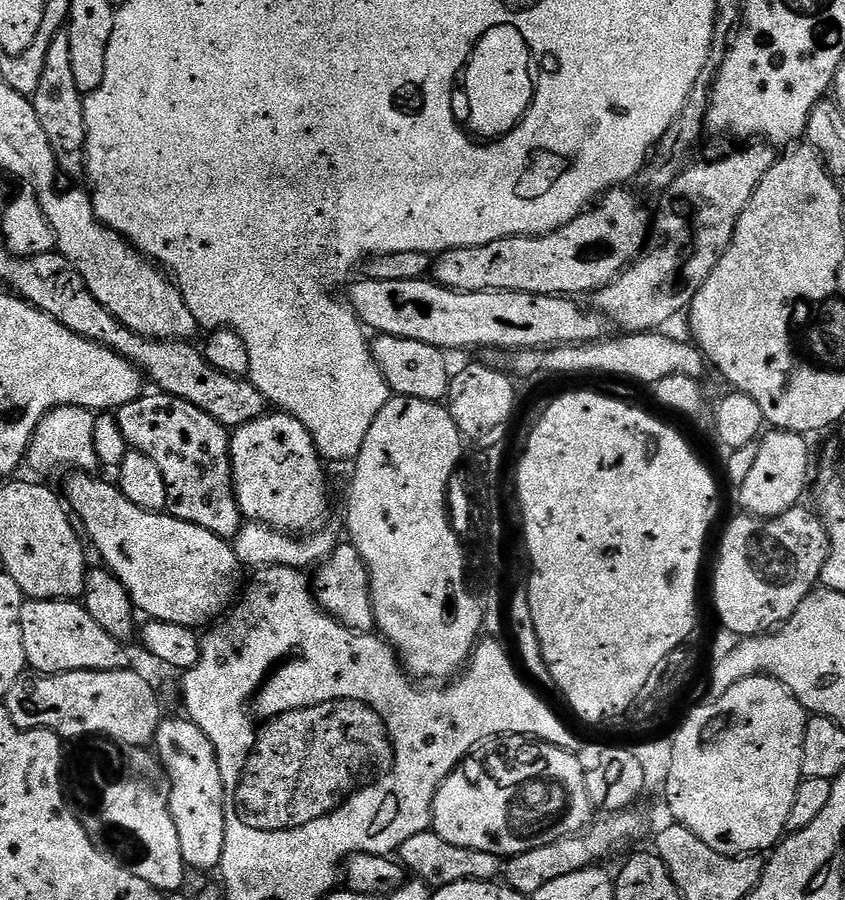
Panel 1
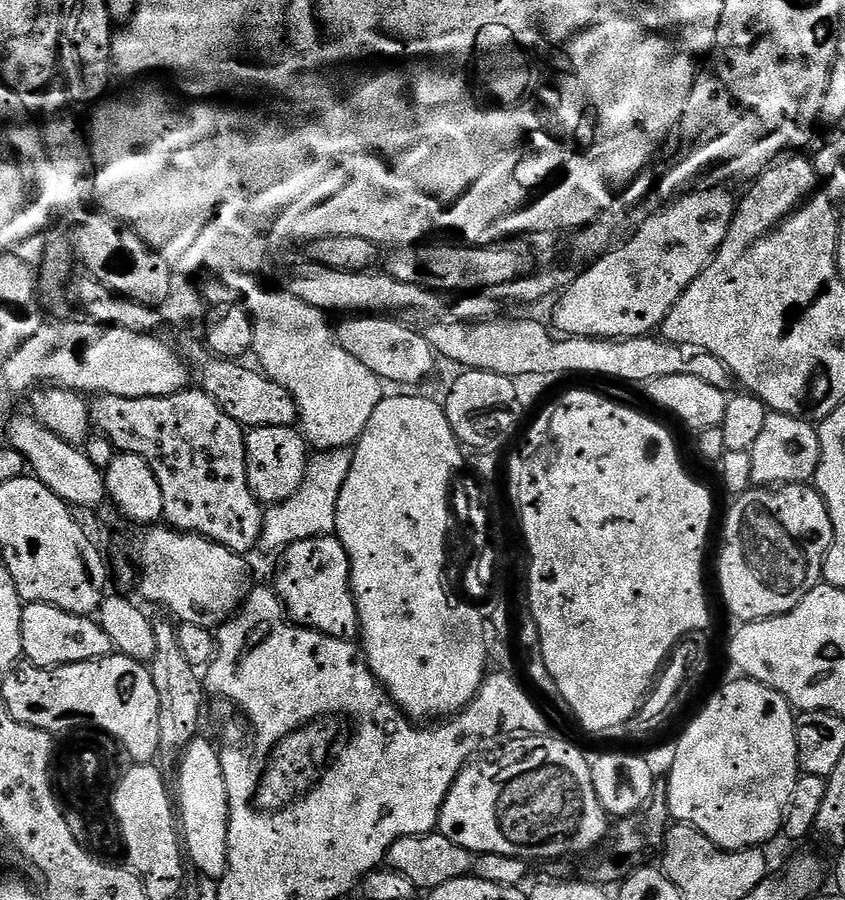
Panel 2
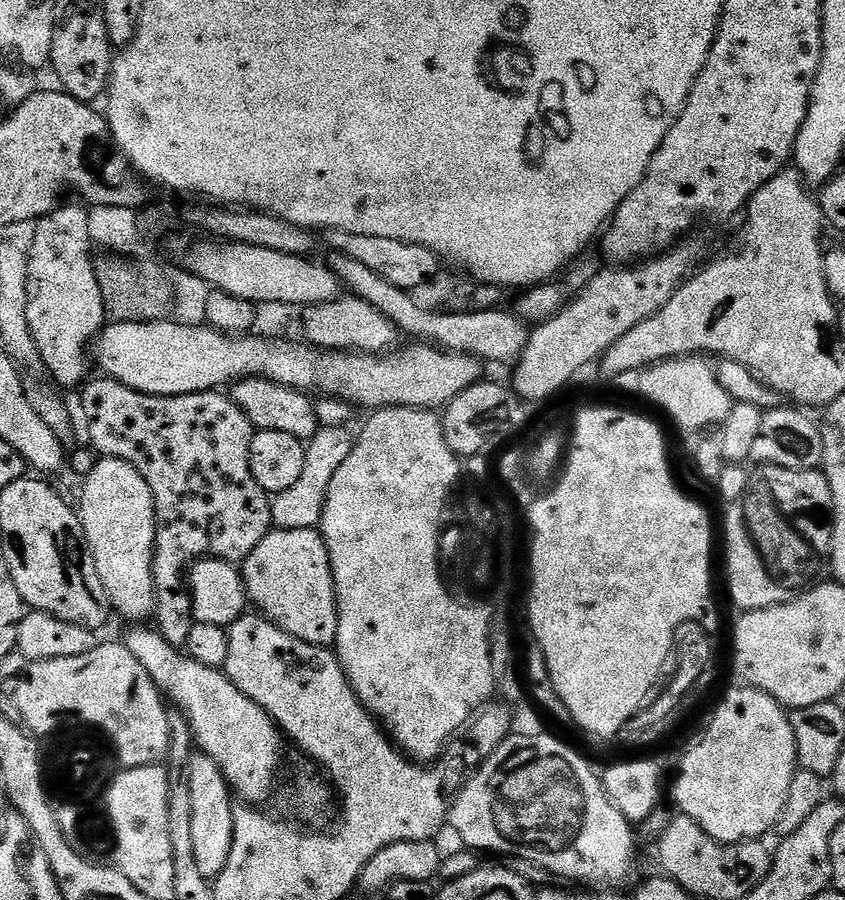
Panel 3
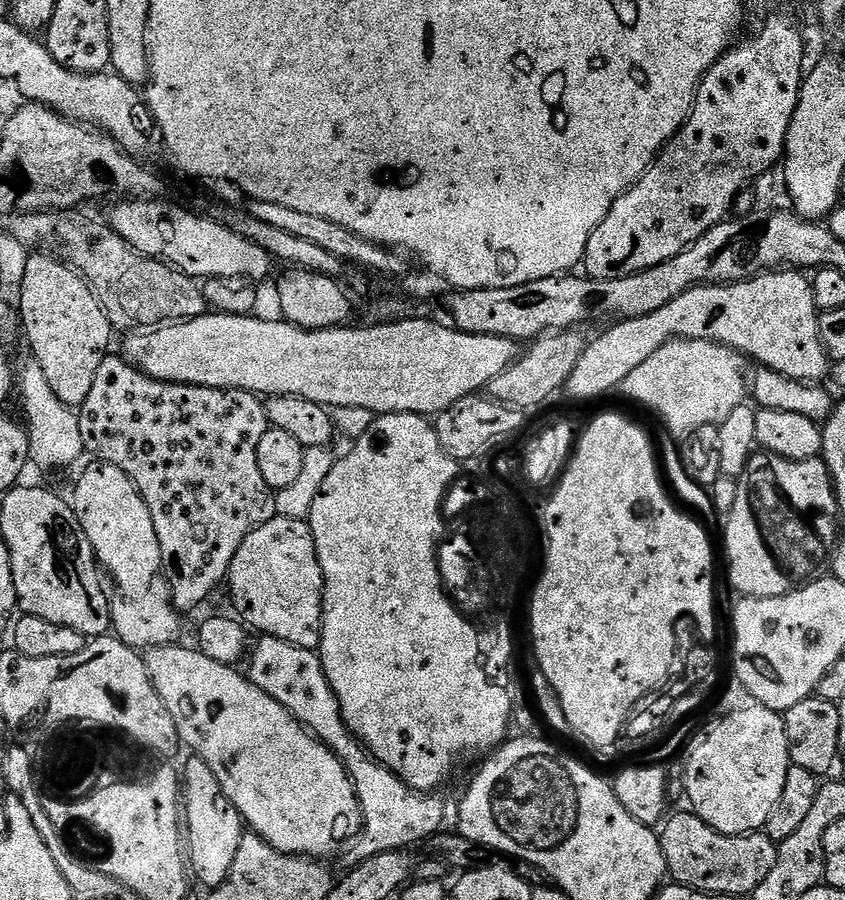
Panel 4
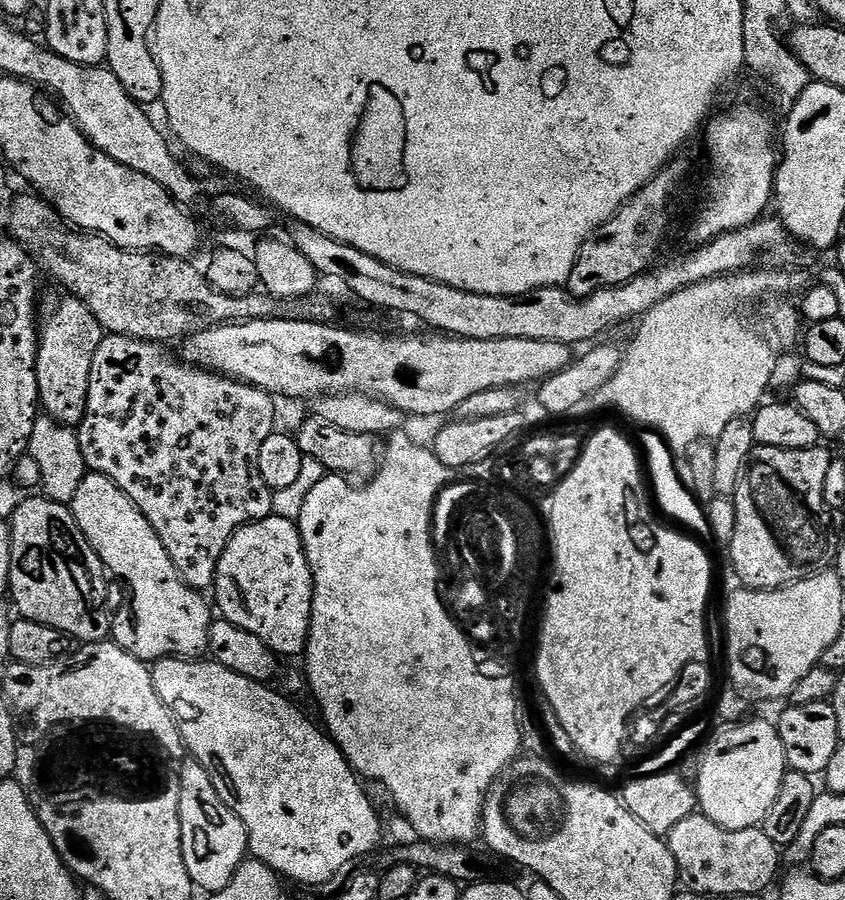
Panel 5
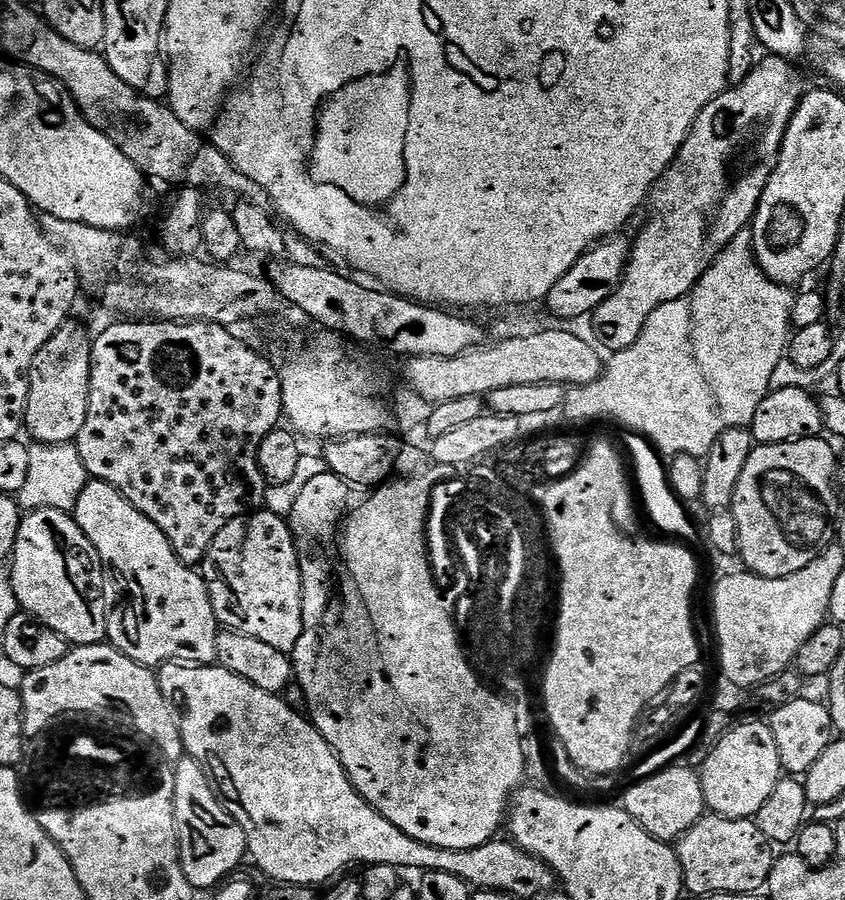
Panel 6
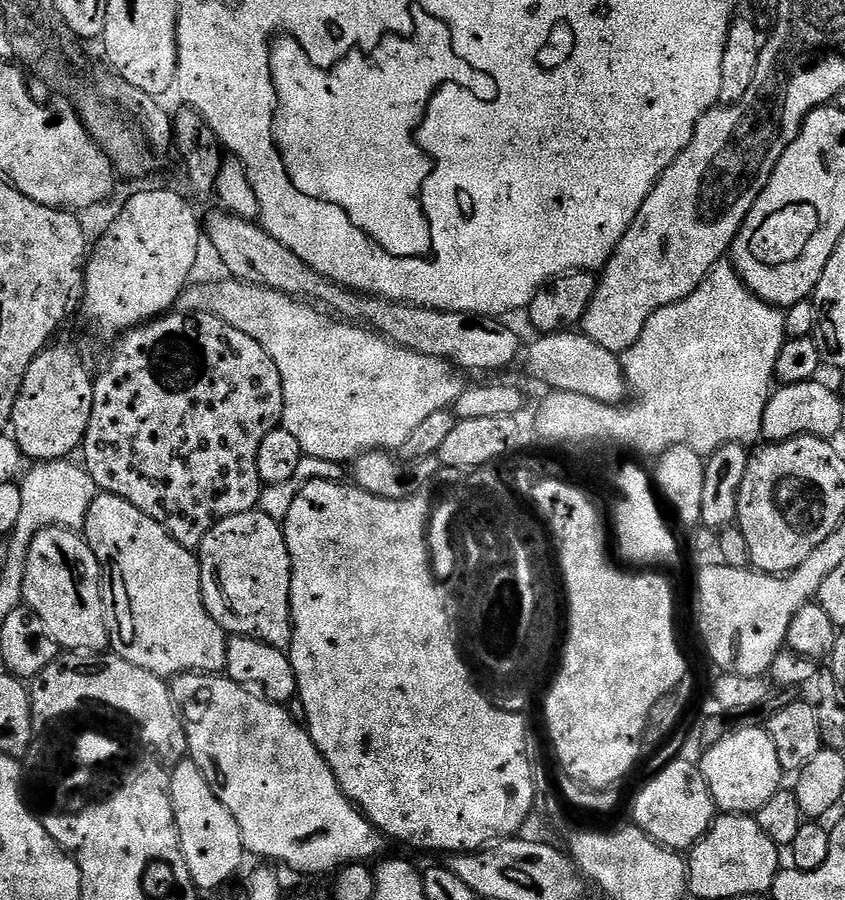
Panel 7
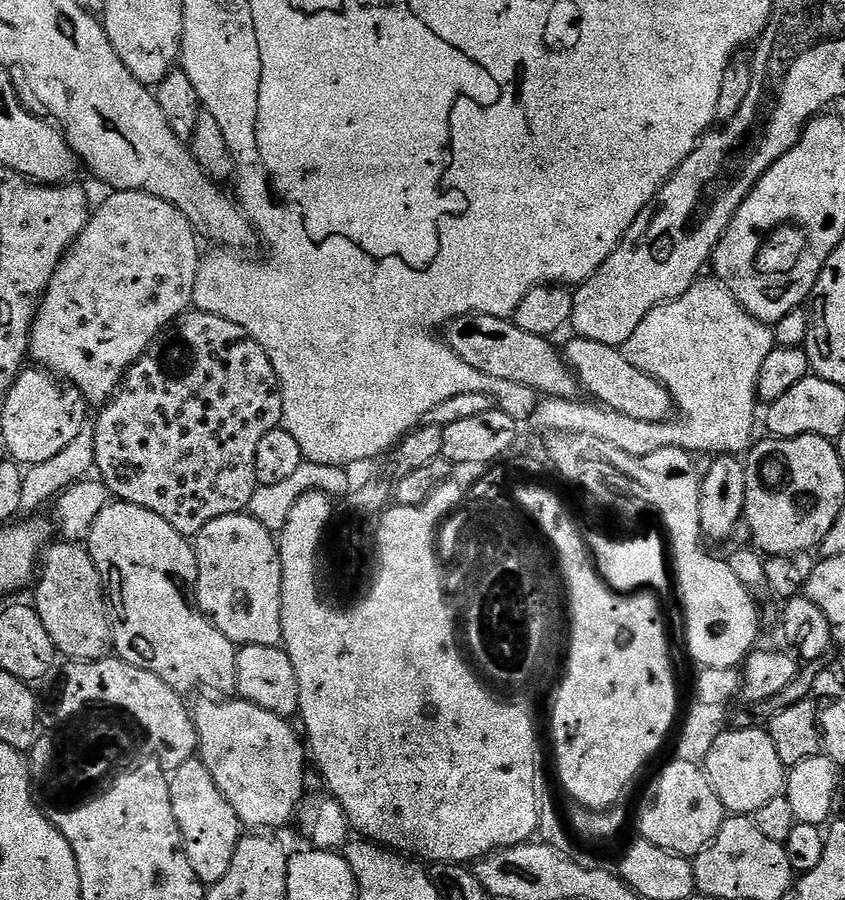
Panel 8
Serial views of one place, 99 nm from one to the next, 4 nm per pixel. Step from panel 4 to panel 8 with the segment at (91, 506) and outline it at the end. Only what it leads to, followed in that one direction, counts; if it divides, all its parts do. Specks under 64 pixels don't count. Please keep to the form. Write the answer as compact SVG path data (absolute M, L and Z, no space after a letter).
M111 502L94 519L93 528L90 530L86 541L86 547L94 566L98 570L98 574L104 580L104 591L110 605L112 643L115 655L119 659L124 660L130 666L150 670L150 674L158 674L158 678L162 678L162 682L166 682L166 686L170 686L181 694L188 694L191 688L209 688L212 692L220 692L212 694L232 694L236 692L236 654L238 648L237 645L230 642L230 638L226 638L226 634L222 634L222 630L218 630L208 621L207 616L194 603L192 595L196 582L196 549L190 543L189 537L178 534L178 530L174 530L174 526L170 526L170 522L166 522L166 518L158 518L158 514L154 514L142 506Z

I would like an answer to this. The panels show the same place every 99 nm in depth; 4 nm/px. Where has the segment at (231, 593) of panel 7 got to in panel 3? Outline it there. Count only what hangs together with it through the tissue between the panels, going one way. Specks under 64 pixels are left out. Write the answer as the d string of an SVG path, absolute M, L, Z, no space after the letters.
M276 528L268 532L244 559L242 575L245 593L259 615L307 644L319 648L335 645L338 634L336 587L330 554L324 545L324 537L317 529Z

